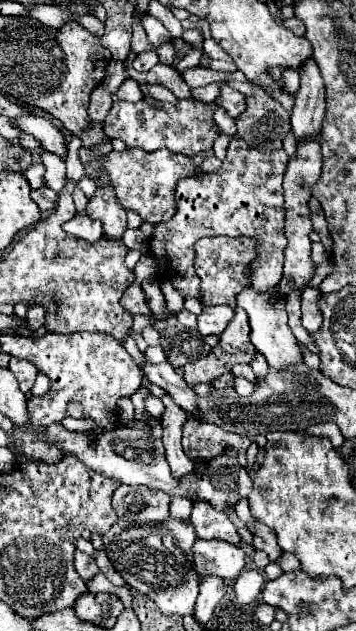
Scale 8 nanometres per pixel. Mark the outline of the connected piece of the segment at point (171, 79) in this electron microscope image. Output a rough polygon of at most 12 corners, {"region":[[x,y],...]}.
{"region":[[124,60],[126,74],[136,82],[162,84],[176,98],[188,98],[188,84],[166,64],[156,64],[148,74],[136,72],[132,60]]}

